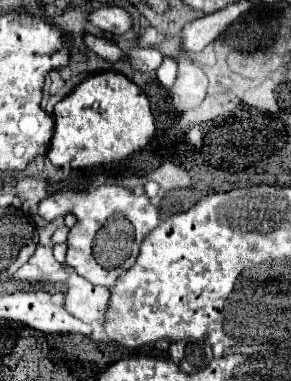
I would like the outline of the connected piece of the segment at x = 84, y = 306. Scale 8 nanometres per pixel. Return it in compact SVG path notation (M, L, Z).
M66 267L70 271L68 279L68 291L66 291L66 309L74 317L92 323L92 321L104 321L108 301L110 301L110 289L92 285L88 279L80 277L74 269Z

